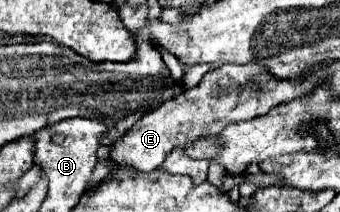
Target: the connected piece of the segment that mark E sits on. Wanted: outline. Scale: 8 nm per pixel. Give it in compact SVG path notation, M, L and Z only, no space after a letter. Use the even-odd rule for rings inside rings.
M223 65L215 71L206 73L201 83L189 91L183 91L171 101L165 101L155 111L141 117L111 149L109 159L113 167L131 165L137 171L153 171L161 167L165 157L175 147L187 147L199 137L215 137L229 123L249 121L253 117L261 117L269 113L279 103L289 103L291 99L303 97L315 89L313 81L305 77L299 79L277 79L259 65ZM221 87L223 93L213 97L211 91Z

